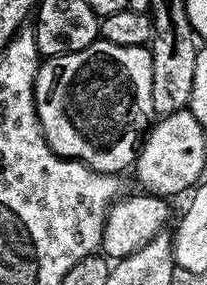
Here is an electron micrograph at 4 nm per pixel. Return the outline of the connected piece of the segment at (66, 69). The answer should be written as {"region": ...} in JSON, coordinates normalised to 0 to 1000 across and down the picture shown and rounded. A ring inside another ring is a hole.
{"region":[[[469,137],[391,179],[232,200],[169,267],[169,400],[237,516],[285,551],[425,579],[464,611],[628,596],[657,533],[754,407],[734,344],[739,221],[710,165],[565,165]]]}

